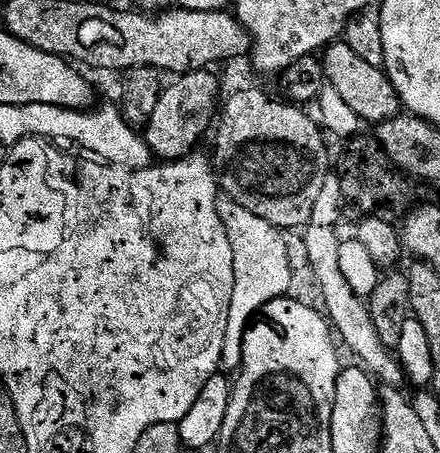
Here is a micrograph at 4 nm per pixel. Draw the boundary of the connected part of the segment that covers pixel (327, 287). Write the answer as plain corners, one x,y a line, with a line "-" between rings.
336,176
325,178
323,183
322,192
312,209
312,219
308,222
303,234
305,233
304,254
308,257
309,264
312,265
312,274
316,277
317,284
320,285
326,317
334,327
339,341
341,343
344,341
360,357
359,365
368,374
378,379
383,385
400,386
406,378
400,359
393,351
386,348
386,344
382,344
372,323
367,301
359,298
350,288
350,284
346,284
346,276
342,276
342,267
338,262
342,238
341,235
336,235
335,226
340,222
340,205
343,207
346,202
344,187
340,185
339,177

